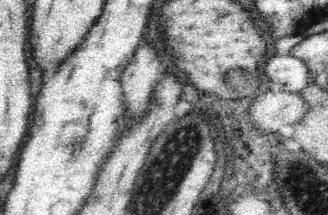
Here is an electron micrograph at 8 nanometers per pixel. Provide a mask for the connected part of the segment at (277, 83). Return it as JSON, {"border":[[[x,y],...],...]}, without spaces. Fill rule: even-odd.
{"border":[[[290,54],[273,55],[262,69],[272,80],[274,87],[292,93],[301,93],[311,81],[306,61]]]}

